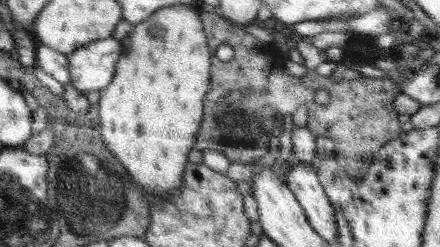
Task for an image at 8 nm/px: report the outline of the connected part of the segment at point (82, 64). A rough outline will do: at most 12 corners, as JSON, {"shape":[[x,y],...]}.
{"shape":[[122,41],[68,55],[71,84],[94,97],[112,82]]}

